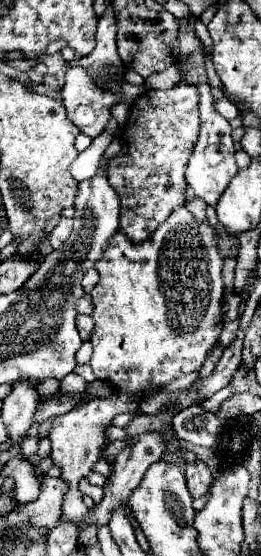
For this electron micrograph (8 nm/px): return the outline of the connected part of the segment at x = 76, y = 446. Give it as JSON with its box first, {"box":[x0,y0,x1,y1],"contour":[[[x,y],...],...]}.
{"box":[48,392,140,523],"contour":[[[114,392],[106,397],[106,401],[86,401],[86,403],[78,405],[78,407],[74,407],[72,411],[68,411],[68,413],[64,413],[60,417],[54,417],[48,437],[52,441],[54,465],[62,467],[62,477],[64,477],[64,481],[68,481],[68,493],[64,497],[64,513],[62,513],[64,519],[72,519],[74,523],[80,523],[80,519],[88,511],[88,507],[82,501],[78,481],[80,481],[80,477],[84,477],[84,475],[88,475],[92,471],[96,461],[102,459],[104,445],[106,445],[104,431],[110,425],[112,417],[118,415],[118,413],[136,411],[140,401],[140,394],[138,396],[137,393]]]}

